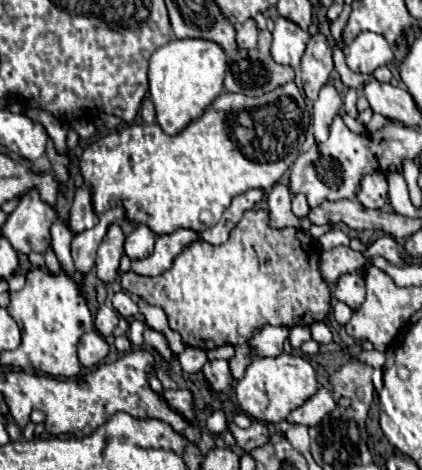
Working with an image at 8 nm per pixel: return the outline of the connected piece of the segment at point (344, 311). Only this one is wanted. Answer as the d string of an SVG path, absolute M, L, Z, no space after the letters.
M336 302L334 304L334 318L336 318L338 324L344 326L350 320L350 316L352 316L352 310L344 302Z

